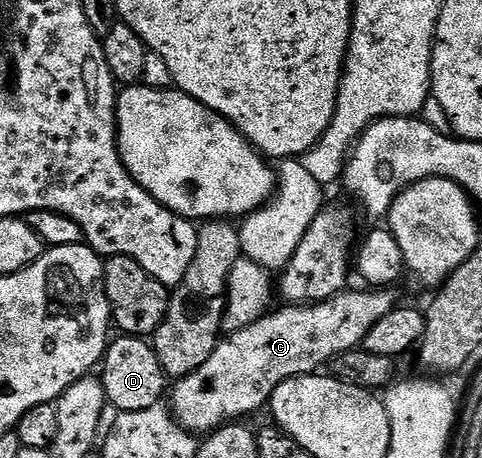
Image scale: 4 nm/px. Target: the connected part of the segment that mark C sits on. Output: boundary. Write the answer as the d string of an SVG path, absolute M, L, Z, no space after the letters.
M360 288L364 290L345 289L344 293L327 298L325 302L311 304L284 304L281 310L273 309L264 314L256 323L235 331L221 340L210 360L190 376L179 379L170 390L170 409L177 422L185 430L193 432L211 432L233 420L244 420L247 414L260 410L272 401L272 394L282 384L299 374L317 373L324 365L331 363L340 354L355 350L363 343L364 337L394 308L393 291L388 288Z

